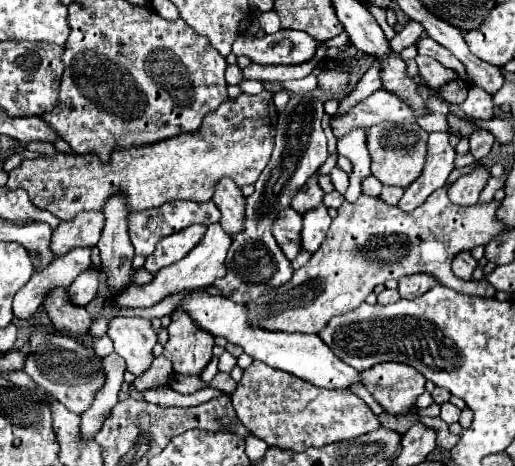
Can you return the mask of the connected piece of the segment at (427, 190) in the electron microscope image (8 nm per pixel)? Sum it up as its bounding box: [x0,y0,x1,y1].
[399,133,455,213]

